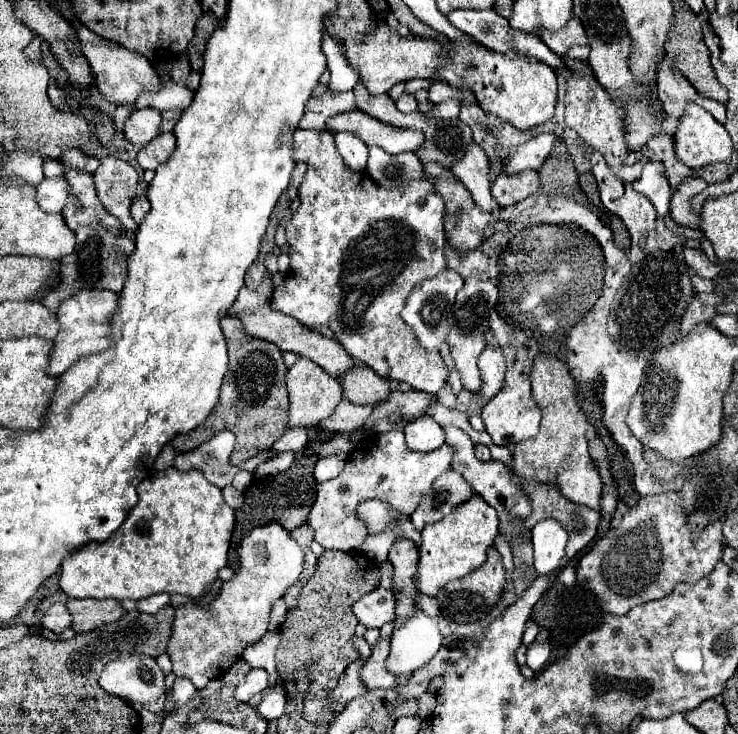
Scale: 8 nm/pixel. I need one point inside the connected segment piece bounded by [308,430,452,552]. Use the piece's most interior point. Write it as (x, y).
(379, 467)

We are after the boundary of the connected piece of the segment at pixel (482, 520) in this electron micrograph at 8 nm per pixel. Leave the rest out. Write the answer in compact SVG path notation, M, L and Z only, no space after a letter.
M478 494L470 502L458 504L448 516L434 524L426 524L422 530L420 544L420 564L416 572L418 592L434 598L448 582L466 576L468 572L480 568L486 562L486 550L494 544L498 536L498 516Z

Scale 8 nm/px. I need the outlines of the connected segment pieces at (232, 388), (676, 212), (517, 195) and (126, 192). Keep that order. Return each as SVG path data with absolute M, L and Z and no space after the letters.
M224 316L220 320L220 326L226 336L230 352L230 366L220 388L220 400L212 408L204 424L200 424L196 430L184 436L178 436L172 442L172 446L176 452L190 452L200 444L208 442L220 430L230 430L236 436L236 448L230 456L230 464L240 466L242 462L254 458L256 454L270 450L272 444L286 430L288 392L284 388L284 374L288 368L282 360L280 348L270 342L248 336L242 330L242 324L236 316Z
M688 178L682 182L670 200L670 216L678 226L700 230L700 214L692 210L692 198L702 192L708 184L700 178Z
M534 170L522 172L522 176L516 176L516 178L500 174L492 184L492 196L502 208L506 208L506 206L518 204L526 196L536 194L538 188L540 188L540 176Z
M108 156L100 160L98 170L94 172L94 186L102 206L120 220L126 232L136 232L138 224L130 214L130 204L138 186L136 170L130 164Z

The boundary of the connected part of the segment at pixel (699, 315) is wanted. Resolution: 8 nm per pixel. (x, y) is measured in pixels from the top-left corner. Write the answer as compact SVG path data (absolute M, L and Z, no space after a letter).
M714 292L710 294L696 294L694 300L690 302L690 306L686 308L686 314L682 318L682 334L688 334L698 322L710 322L712 316L716 314L716 310L712 310L716 306L714 302Z

